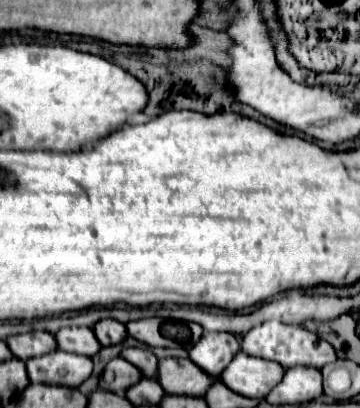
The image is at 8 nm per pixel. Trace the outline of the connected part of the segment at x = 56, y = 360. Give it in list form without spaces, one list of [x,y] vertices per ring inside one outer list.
[[[52,351],[48,355],[40,355],[26,361],[28,379],[32,383],[52,383],[52,385],[68,385],[78,387],[92,373],[92,361],[84,355]]]

